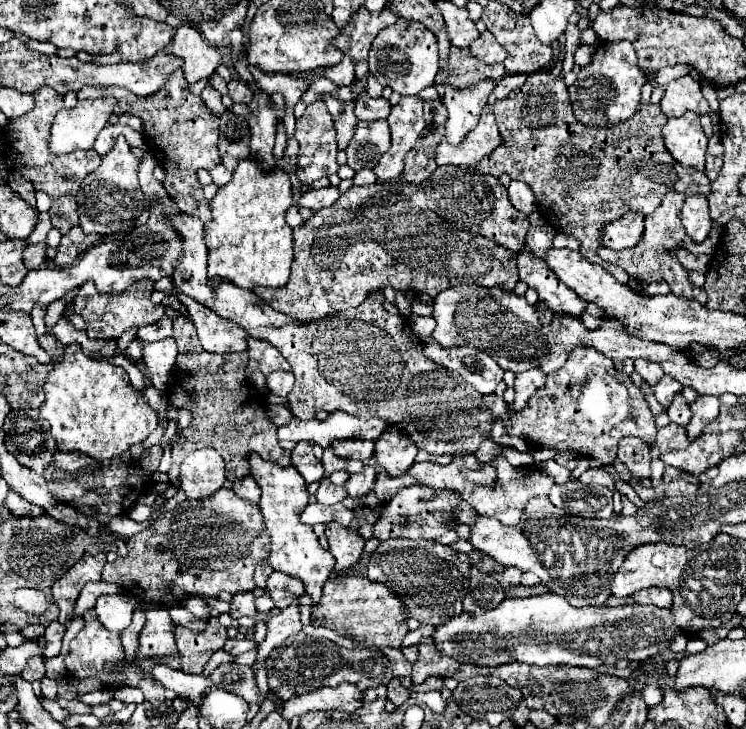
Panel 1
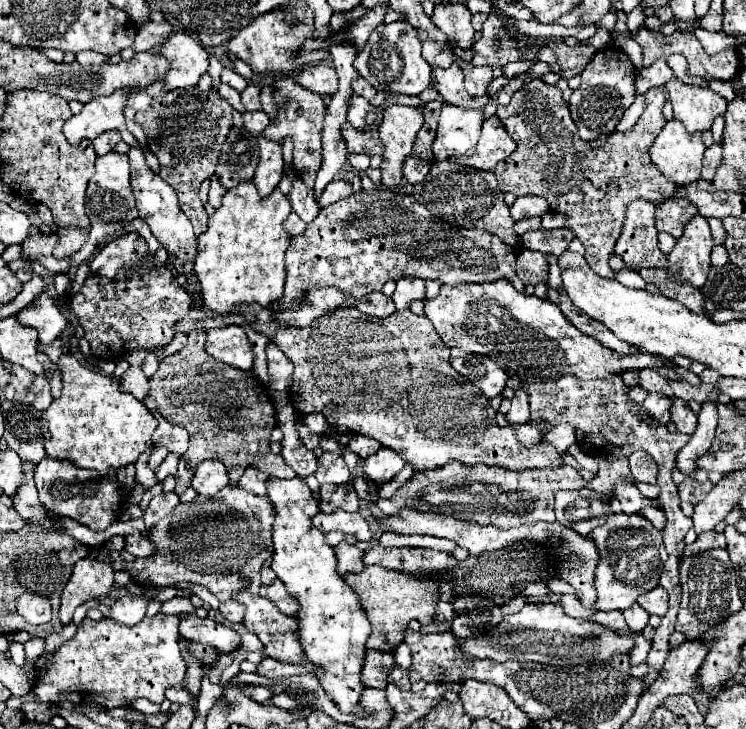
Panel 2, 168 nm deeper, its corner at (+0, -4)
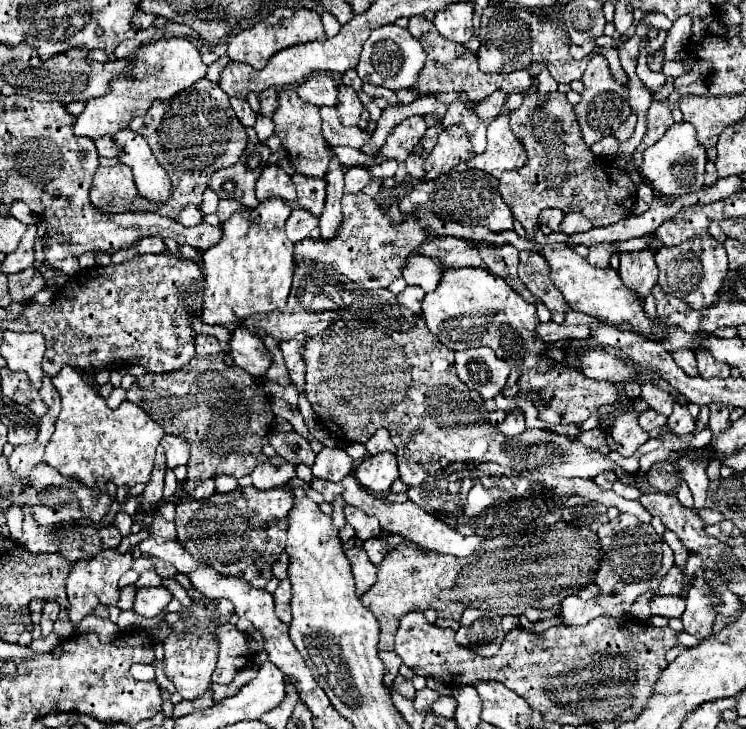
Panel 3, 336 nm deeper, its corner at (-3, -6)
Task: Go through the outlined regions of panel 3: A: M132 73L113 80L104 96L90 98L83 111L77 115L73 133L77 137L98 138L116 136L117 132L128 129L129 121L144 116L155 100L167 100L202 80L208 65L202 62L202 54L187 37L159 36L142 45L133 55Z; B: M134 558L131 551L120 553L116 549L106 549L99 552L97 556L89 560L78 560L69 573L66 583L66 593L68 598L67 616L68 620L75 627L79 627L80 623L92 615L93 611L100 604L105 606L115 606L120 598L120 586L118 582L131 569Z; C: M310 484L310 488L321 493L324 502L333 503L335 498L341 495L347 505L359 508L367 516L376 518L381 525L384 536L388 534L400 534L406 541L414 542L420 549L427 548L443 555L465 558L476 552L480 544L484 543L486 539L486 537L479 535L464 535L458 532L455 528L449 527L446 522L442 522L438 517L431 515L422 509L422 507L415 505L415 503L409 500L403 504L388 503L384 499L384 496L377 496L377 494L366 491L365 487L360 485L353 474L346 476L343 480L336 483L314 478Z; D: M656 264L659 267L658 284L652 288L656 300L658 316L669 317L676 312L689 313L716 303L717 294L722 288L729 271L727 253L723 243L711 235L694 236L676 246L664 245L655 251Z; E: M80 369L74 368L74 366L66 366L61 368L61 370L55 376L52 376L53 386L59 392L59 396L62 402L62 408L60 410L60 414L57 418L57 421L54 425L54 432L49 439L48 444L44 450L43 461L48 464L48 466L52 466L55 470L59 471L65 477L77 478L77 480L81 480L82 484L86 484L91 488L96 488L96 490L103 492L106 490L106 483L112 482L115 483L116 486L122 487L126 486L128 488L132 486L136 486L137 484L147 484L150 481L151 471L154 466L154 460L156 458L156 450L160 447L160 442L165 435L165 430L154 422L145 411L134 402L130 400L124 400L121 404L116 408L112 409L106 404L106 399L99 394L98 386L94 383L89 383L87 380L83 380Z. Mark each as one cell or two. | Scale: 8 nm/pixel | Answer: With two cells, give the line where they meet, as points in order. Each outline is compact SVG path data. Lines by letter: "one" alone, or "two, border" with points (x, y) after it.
A: one
B: one
C: one
D: two, border (658, 282), (663, 290), (678, 299), (682, 299), (692, 308)
E: one

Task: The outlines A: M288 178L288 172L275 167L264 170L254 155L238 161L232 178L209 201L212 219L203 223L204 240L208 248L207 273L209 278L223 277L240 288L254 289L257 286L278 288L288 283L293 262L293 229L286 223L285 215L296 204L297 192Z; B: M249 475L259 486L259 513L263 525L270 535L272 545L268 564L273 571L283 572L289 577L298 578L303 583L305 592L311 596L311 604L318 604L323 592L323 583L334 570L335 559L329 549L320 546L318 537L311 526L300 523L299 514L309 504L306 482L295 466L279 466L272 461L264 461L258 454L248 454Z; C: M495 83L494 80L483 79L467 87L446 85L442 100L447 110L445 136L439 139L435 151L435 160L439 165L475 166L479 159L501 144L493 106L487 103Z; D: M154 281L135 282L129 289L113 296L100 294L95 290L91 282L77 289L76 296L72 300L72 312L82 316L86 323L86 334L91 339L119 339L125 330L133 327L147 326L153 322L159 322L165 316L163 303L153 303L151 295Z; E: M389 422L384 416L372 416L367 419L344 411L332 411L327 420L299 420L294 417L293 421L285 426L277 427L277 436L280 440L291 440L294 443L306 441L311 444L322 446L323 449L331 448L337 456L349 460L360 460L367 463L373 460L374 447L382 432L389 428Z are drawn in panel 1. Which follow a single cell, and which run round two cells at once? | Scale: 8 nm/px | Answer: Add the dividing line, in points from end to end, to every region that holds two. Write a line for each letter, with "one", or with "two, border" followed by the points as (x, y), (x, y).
A: one
B: one
C: two, border (487, 103), (481, 110), (477, 124), (457, 143), (450, 143), (446, 139), (445, 134)
D: one
E: two, border (375, 442), (360, 437), (347, 437), (333, 441), (330, 444), (331, 447)

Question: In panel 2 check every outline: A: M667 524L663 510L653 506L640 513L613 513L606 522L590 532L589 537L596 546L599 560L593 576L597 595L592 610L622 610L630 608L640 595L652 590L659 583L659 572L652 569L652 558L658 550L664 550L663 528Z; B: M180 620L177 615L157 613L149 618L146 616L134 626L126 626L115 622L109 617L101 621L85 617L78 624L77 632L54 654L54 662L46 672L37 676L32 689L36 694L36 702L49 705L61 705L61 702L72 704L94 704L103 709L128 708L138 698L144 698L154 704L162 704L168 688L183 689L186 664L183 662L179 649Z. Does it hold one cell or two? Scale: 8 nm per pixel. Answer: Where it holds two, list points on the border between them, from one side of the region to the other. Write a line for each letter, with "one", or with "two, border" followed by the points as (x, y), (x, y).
A: two, border (639, 513), (651, 523), (662, 531)
B: one

